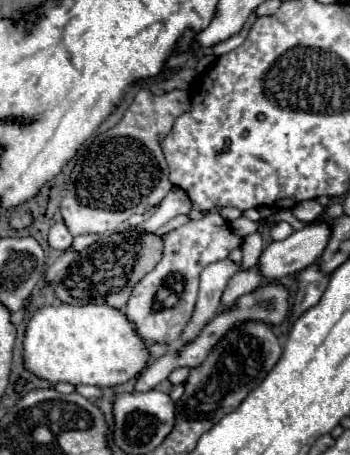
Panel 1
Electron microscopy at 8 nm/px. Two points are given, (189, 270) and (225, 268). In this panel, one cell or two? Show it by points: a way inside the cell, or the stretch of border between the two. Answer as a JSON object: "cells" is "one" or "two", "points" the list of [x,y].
{"cells":"two","points":[[181,341],[182,333],[187,327],[188,321],[192,318],[197,303],[201,272],[208,265],[229,258]]}

